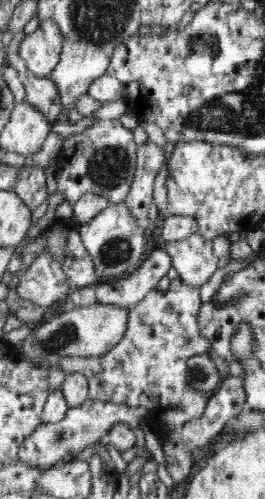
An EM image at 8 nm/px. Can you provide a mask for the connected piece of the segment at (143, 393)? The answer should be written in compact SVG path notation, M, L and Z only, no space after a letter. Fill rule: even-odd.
M179 277L175 278L170 281L167 291L161 291L155 287L143 301L128 310L123 337L105 355L90 358L67 357L57 361L60 362L61 369L66 375L69 373L84 375L88 382L89 399L116 405L125 404L130 407L147 407L150 411L146 422L157 431L157 435L162 440L165 440L171 429L201 417L205 411L206 401L210 398L189 390L189 386L186 385L186 364L189 357L208 354L211 349L211 340L201 334L201 328L199 328L201 305L200 288L191 287Z

